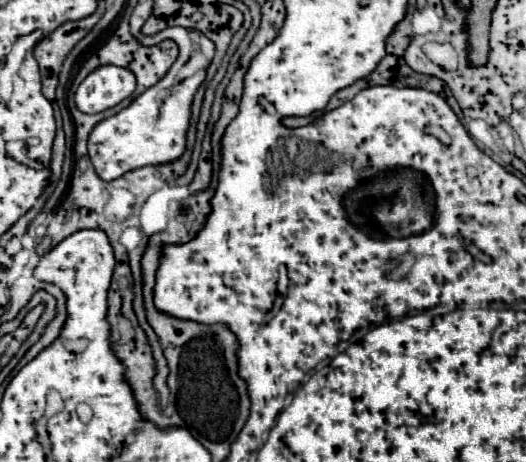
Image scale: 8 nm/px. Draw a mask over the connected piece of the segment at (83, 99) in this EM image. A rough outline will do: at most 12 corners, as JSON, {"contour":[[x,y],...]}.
{"contour":[[105,64],[77,88],[85,114],[117,106],[135,92],[129,68]]}

